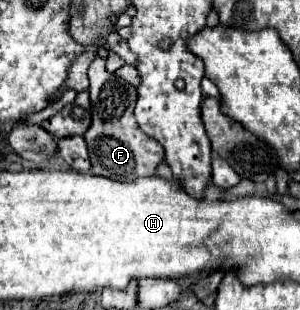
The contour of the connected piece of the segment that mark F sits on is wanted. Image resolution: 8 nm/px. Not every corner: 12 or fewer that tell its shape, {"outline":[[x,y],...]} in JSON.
{"outline":[[89,89],[91,173],[153,177],[161,143],[135,121],[137,89]]}

